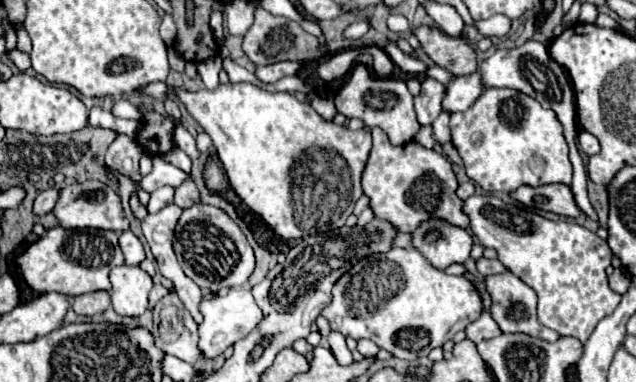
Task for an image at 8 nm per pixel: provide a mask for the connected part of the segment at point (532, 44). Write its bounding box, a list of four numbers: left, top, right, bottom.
[480,41,596,221]

